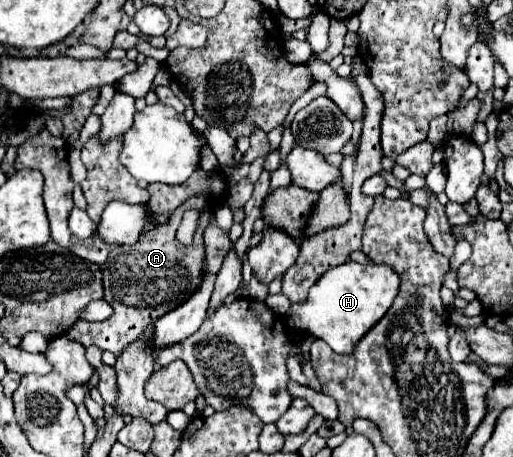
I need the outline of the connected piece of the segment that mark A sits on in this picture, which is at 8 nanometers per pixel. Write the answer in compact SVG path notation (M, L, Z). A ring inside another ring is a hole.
M198 193L190 199L186 199L170 217L168 223L158 225L156 229L150 229L148 233L142 233L140 239L134 245L120 245L114 247L112 253L108 255L108 261L102 267L102 281L104 281L104 299L114 307L114 313L100 323L90 323L78 319L70 331L68 337L82 343L84 347L96 345L100 351L110 351L114 357L120 357L122 351L138 341L144 331L154 323L154 319L162 317L164 313L176 309L198 285L202 283L202 275L206 273L204 261L204 231L206 225L212 221L212 213L204 211L200 217L200 225L194 235L192 247L184 247L176 239L176 229L182 221L182 215L186 209L196 207L196 209L206 209L210 203L210 193ZM130 279L130 281L128 281Z

